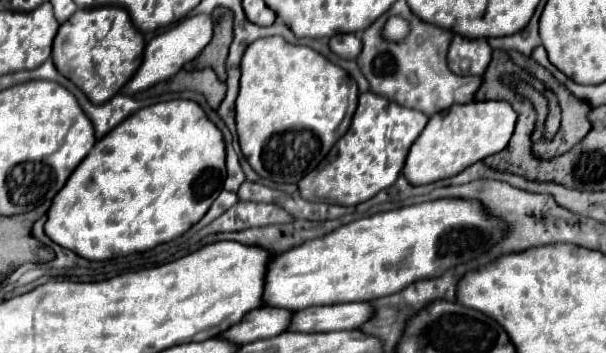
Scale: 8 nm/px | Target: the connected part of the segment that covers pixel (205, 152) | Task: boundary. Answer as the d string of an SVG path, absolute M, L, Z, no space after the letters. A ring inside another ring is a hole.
M174 99L144 107L104 135L84 157L84 163L70 175L60 195L52 199L44 233L56 245L68 247L88 261L108 261L168 243L196 225L210 209L208 201L212 205L220 195L226 175L224 159L222 133L198 103Z

